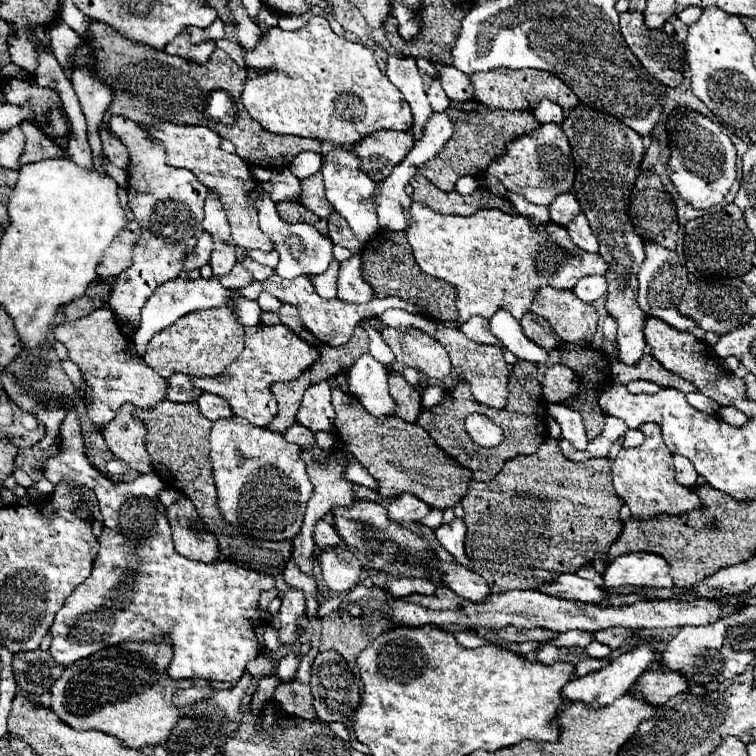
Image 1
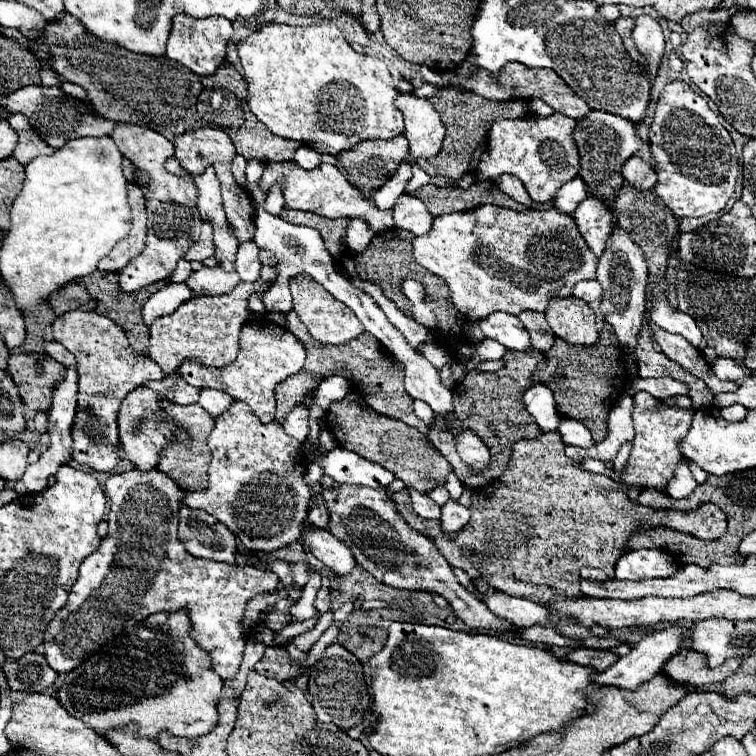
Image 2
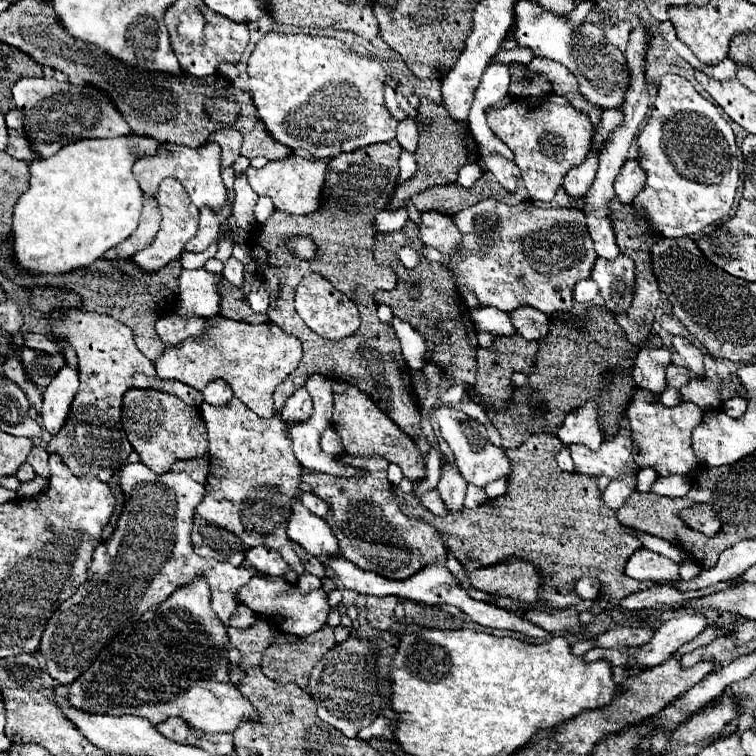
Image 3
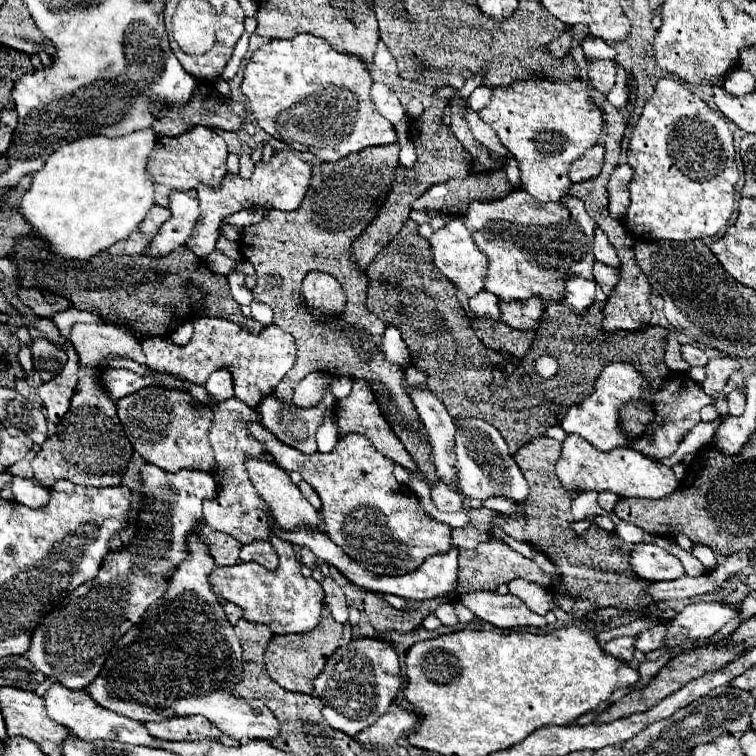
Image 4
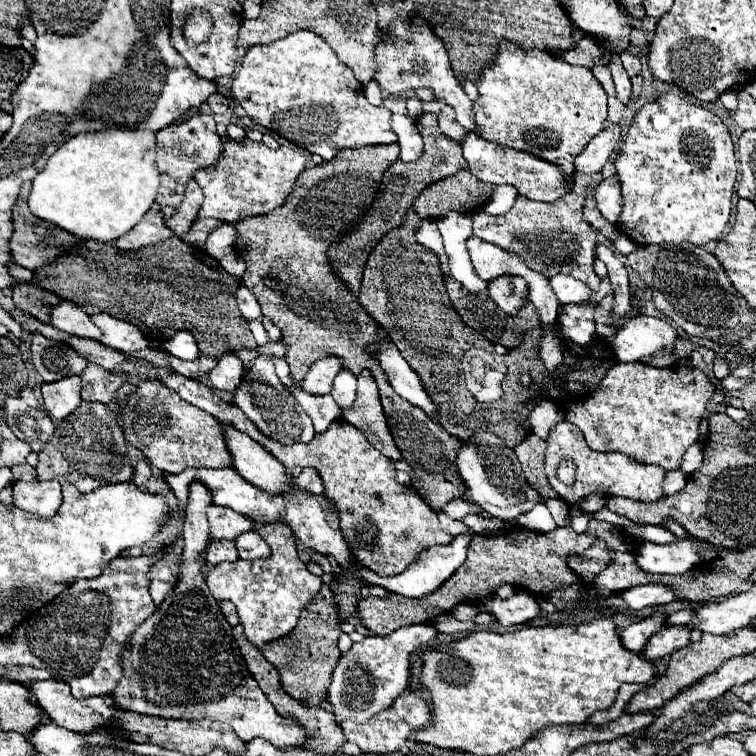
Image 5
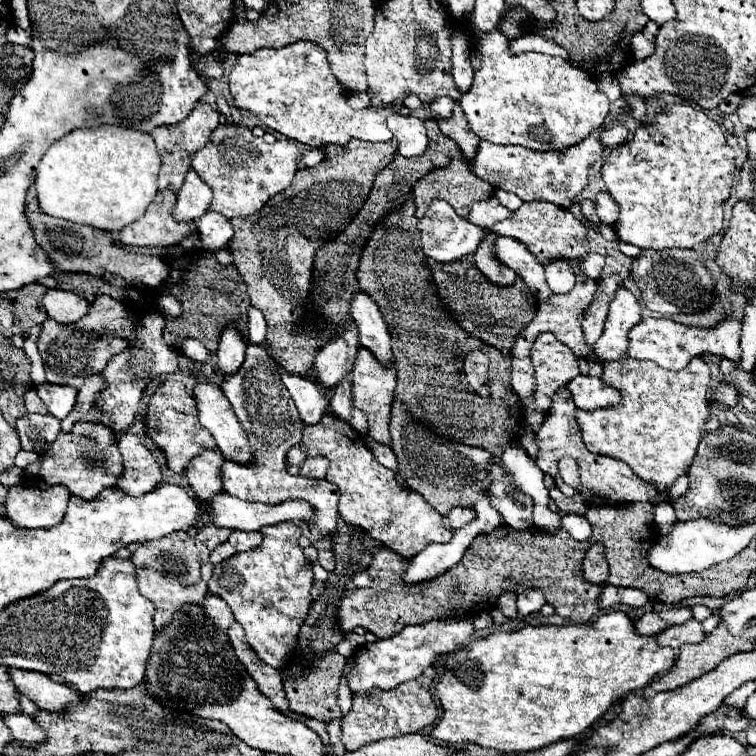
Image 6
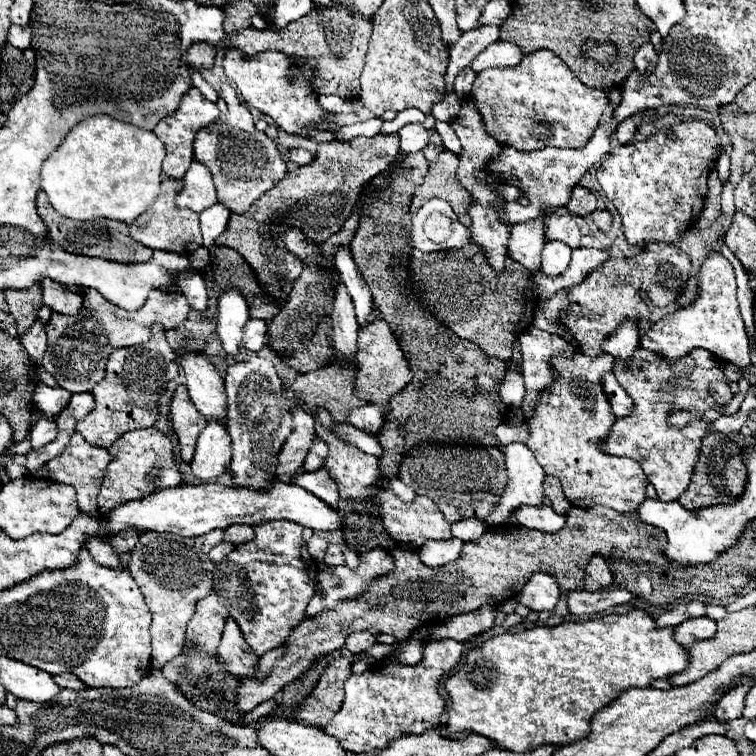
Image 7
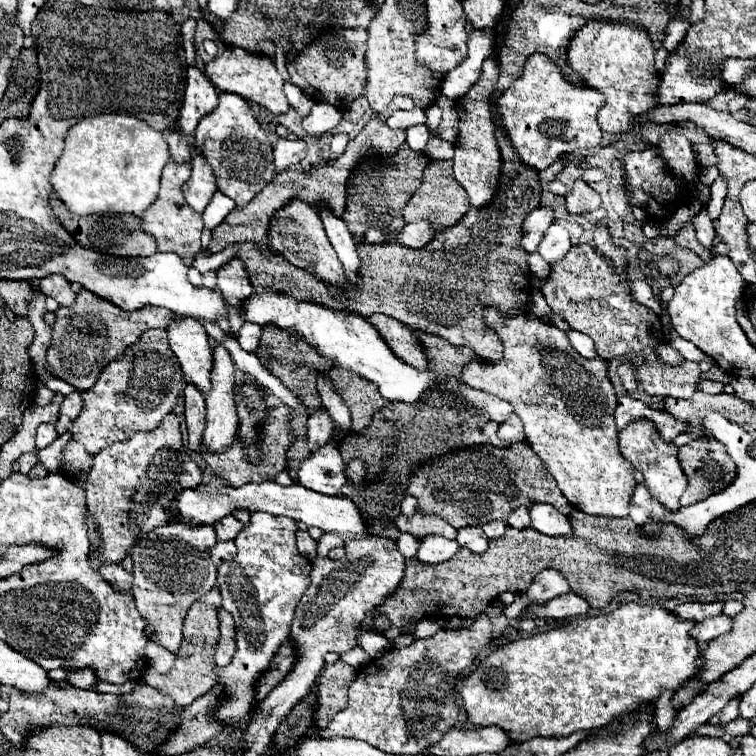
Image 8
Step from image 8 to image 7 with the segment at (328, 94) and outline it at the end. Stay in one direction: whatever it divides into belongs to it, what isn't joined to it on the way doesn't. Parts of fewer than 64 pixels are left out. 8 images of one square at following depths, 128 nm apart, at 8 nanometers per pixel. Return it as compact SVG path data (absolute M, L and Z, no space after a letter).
M314 8L300 20L290 22L284 30L256 30L246 28L238 34L226 36L232 48L238 48L250 56L264 50L280 50L288 58L298 58L314 62L314 72L310 76L310 88L316 94L334 94L344 100L356 100L360 94L360 74L364 66L364 56L368 50L368 40L372 34L372 24L368 18L356 16L338 8Z

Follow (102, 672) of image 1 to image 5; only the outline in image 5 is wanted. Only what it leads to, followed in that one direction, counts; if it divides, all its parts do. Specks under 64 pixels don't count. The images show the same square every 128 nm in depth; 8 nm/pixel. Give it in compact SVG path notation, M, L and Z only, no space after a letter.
M192 482L190 486L190 498L186 508L186 522L184 522L184 552L180 562L180 574L178 586L174 588L174 594L166 598L166 602L142 624L138 626L138 632L134 634L134 646L126 650L126 658L122 662L124 666L124 678L118 682L112 698L114 704L134 710L138 714L150 714L150 716L164 716L164 718L186 718L186 720L220 720L226 722L240 740L252 742L256 738L264 738L270 744L274 744L280 750L286 750L290 746L302 748L308 742L308 732L300 722L294 722L290 718L282 718L272 702L266 698L266 694L260 690L258 682L250 676L244 658L240 656L240 648L232 636L232 626L226 622L224 614L218 610L218 600L206 590L206 580L200 572L202 560L198 554L208 546L210 532L208 532L208 518L206 510L212 506L212 492L202 482Z

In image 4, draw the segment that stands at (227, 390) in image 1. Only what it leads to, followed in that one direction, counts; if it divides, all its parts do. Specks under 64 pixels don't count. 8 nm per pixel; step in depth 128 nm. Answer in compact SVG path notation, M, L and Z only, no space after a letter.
M204 316L194 320L194 336L186 346L174 346L168 338L146 338L142 340L142 350L146 354L146 364L154 370L170 372L200 386L206 384L208 376L214 370L222 366L230 368L234 376L236 396L250 408L256 408L260 404L260 398L274 392L276 384L296 362L296 342L288 332L280 330L278 326L266 326L260 334L254 336L226 318Z

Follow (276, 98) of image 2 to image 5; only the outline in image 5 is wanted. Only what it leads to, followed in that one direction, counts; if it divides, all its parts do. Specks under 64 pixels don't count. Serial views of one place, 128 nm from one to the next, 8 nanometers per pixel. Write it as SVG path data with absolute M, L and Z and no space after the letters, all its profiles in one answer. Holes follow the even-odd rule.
M308 30L294 32L274 44L248 48L230 92L258 126L320 154L324 160L334 158L342 148L396 142L390 128L392 112L372 106L352 70L338 60L320 36ZM326 108L330 108L330 114Z

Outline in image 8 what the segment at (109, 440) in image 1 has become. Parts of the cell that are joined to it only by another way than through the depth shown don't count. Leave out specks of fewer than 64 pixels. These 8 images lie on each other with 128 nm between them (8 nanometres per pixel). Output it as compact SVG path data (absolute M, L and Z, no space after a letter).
M188 384L186 390L184 390L184 400L186 400L184 414L186 414L186 424L188 424L190 448L200 452L200 448L202 448L202 434L204 434L204 426L206 426L204 396L194 384Z

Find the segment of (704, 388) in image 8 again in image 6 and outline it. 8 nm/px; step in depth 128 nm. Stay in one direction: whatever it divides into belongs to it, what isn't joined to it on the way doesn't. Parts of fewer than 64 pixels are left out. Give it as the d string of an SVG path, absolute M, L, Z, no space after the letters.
M718 382L718 384L714 386L712 400L718 402L718 404L722 404L724 408L730 408L730 406L734 406L734 404L738 402L738 392L736 392L730 384L726 384L726 382Z

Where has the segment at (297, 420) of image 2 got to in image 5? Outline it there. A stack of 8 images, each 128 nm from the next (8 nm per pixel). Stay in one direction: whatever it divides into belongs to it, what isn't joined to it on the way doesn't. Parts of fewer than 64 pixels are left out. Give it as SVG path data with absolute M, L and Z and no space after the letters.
M328 356L318 362L314 362L302 380L302 390L308 394L330 394L334 376L342 370L342 358L338 356Z

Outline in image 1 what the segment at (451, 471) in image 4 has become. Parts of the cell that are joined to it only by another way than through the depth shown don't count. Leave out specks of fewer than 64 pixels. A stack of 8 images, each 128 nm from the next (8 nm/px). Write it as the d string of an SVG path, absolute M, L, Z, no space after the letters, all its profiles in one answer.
M454 518L450 524L442 524L436 528L436 536L440 540L440 544L454 554L456 562L470 568L466 552L464 552L464 534L466 534L466 524L462 518Z

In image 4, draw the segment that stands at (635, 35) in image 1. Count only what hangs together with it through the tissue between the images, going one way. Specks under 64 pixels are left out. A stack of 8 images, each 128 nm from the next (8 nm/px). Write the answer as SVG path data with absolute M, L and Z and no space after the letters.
M584 38L582 42L582 56L586 62L596 62L596 60L614 60L616 50L608 42L602 42L598 38Z

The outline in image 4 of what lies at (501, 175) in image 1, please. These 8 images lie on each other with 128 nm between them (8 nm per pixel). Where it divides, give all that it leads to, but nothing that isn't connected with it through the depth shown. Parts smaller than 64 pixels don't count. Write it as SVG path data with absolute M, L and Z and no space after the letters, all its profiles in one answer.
M518 78L510 86L494 86L490 104L482 108L478 116L498 134L500 142L508 148L508 152L514 154L520 166L522 188L540 202L556 202L564 194L568 194L568 190L572 188L572 180L568 178L570 164L598 142L604 128L602 110L594 104L590 84L582 78L574 78L570 82L554 82L550 78Z

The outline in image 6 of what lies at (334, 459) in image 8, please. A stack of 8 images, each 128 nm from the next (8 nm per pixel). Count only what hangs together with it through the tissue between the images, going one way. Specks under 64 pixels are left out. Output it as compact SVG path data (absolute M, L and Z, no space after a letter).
M248 346L246 348L246 360L240 366L236 374L230 374L220 384L222 392L230 400L236 418L242 422L242 428L248 434L250 446L254 449L254 459L250 464L238 464L238 462L226 461L222 466L222 482L224 490L236 498L242 500L254 500L254 502L268 502L278 504L282 500L308 500L312 506L316 506L316 520L310 522L310 530L324 530L324 534L334 534L336 530L336 516L338 516L338 488L328 480L316 480L316 478L304 478L304 476L290 476L286 472L286 450L302 438L302 420L298 418L298 410L286 390L282 386L282 378L278 372L276 362L266 354L262 346Z

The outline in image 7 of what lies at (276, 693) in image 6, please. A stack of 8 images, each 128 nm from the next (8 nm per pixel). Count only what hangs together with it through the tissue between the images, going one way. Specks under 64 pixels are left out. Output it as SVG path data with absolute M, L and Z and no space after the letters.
M234 618L226 620L224 634L218 646L218 662L222 662L224 670L236 676L250 676L258 662L258 658L250 654L250 646L246 646L246 640L242 638L242 632Z

